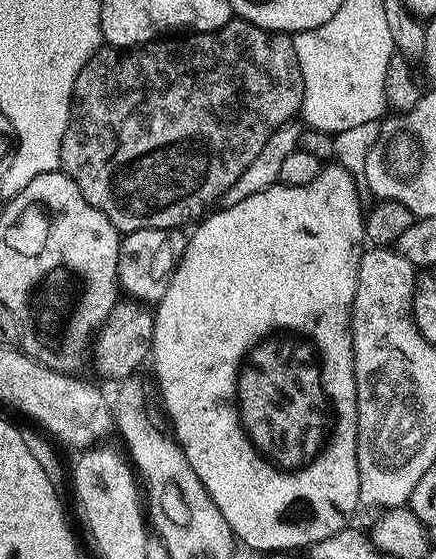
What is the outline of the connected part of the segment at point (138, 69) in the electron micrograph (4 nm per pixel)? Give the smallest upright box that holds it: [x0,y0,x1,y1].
[60,19,304,235]

